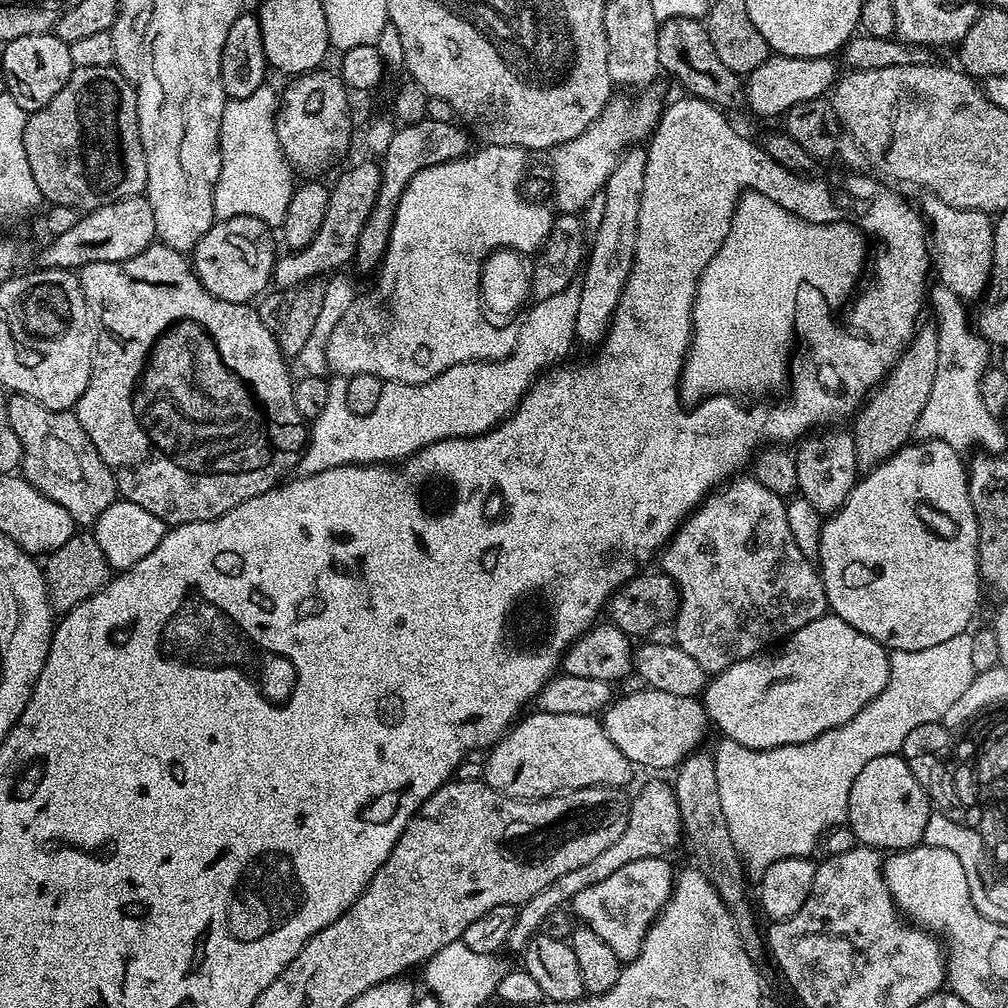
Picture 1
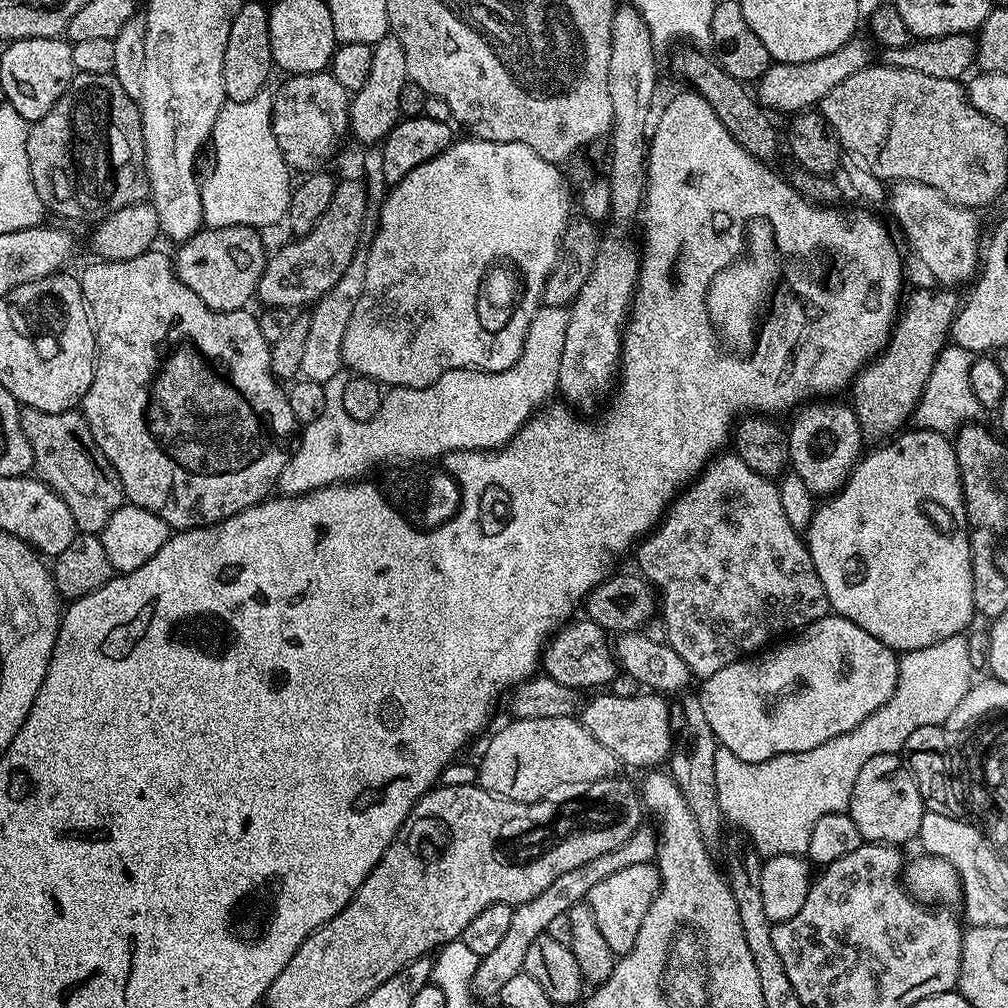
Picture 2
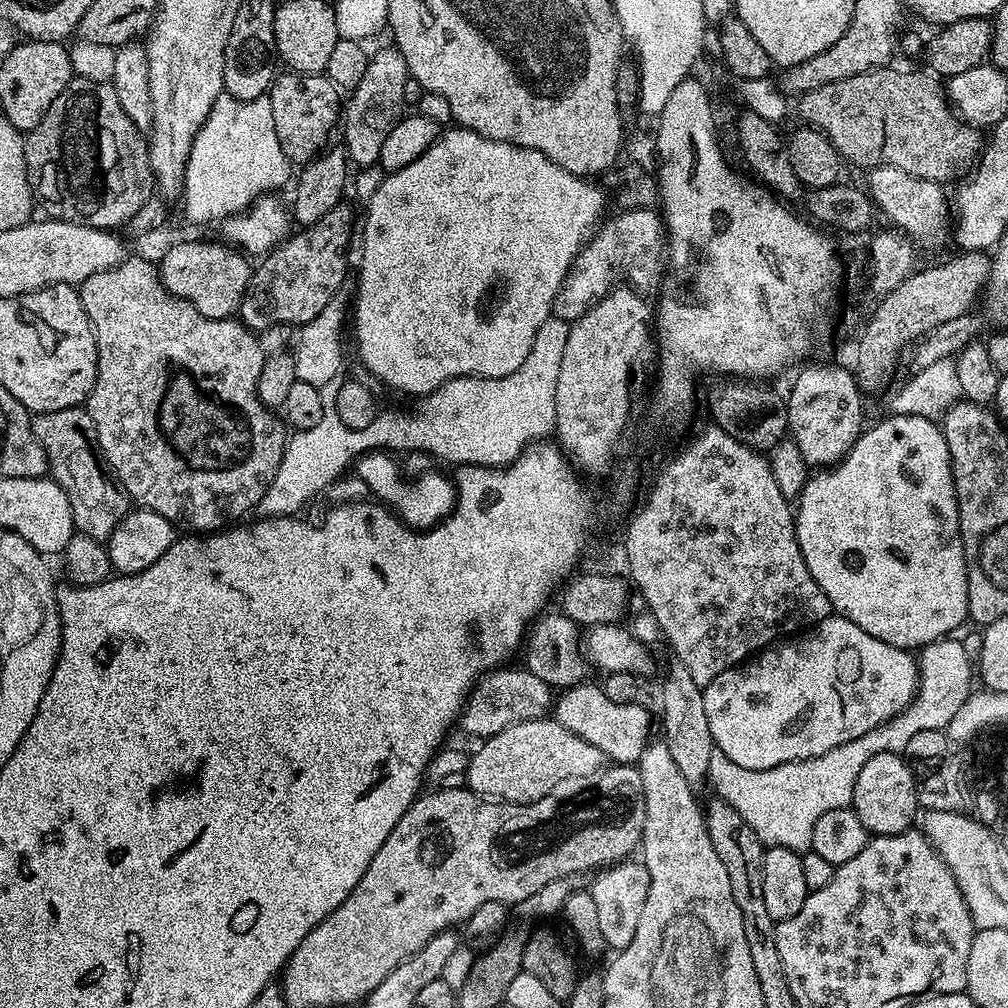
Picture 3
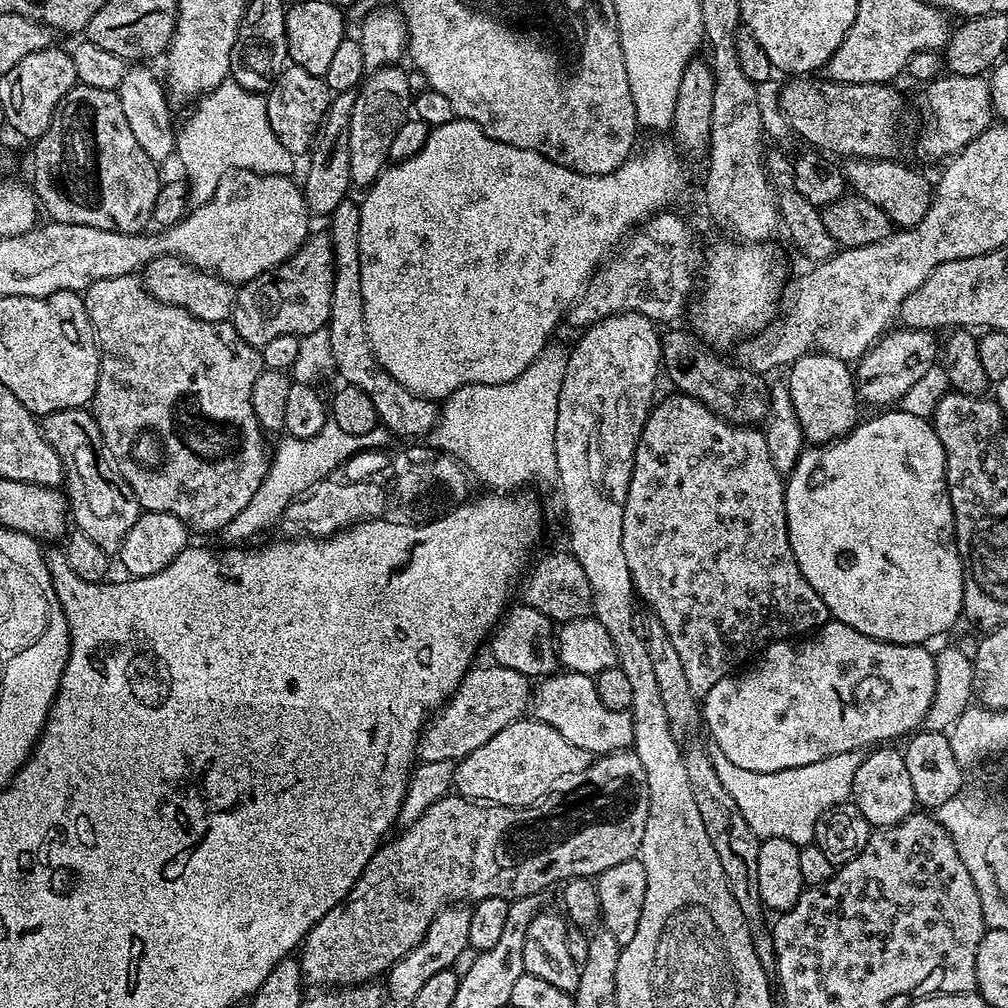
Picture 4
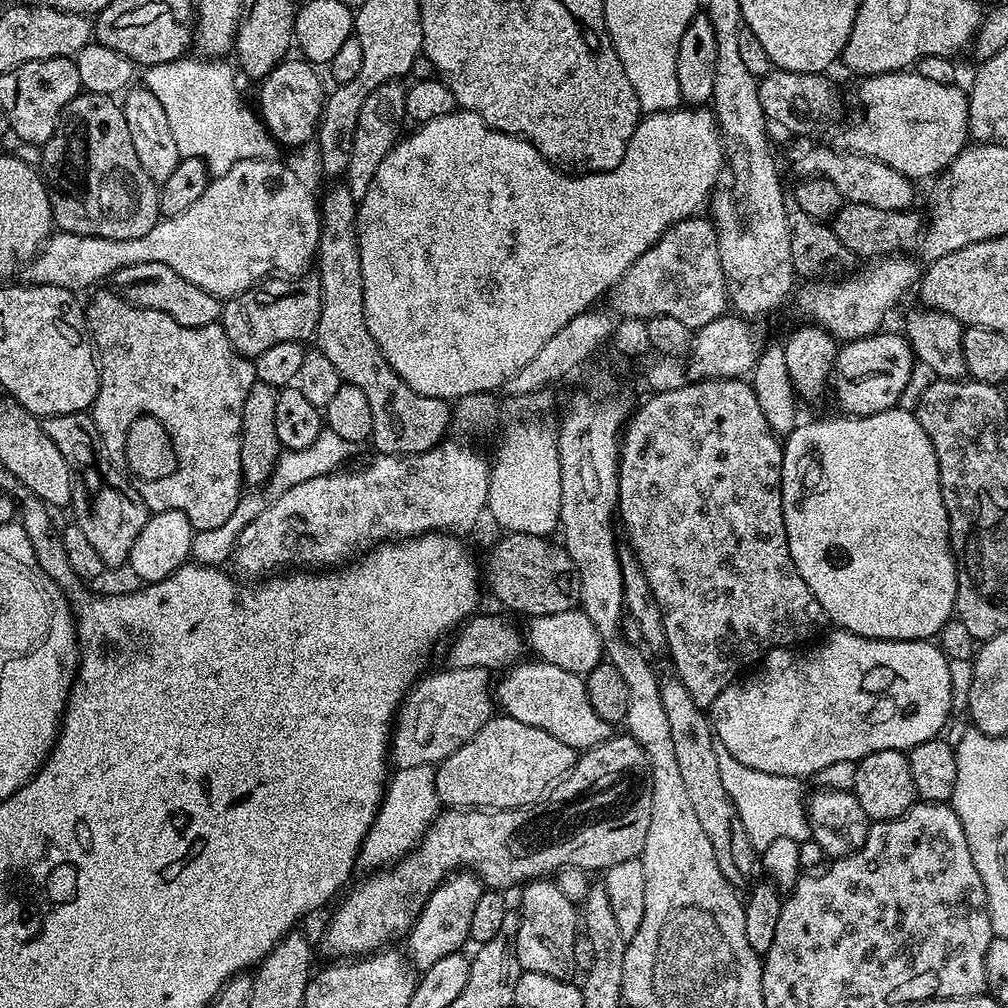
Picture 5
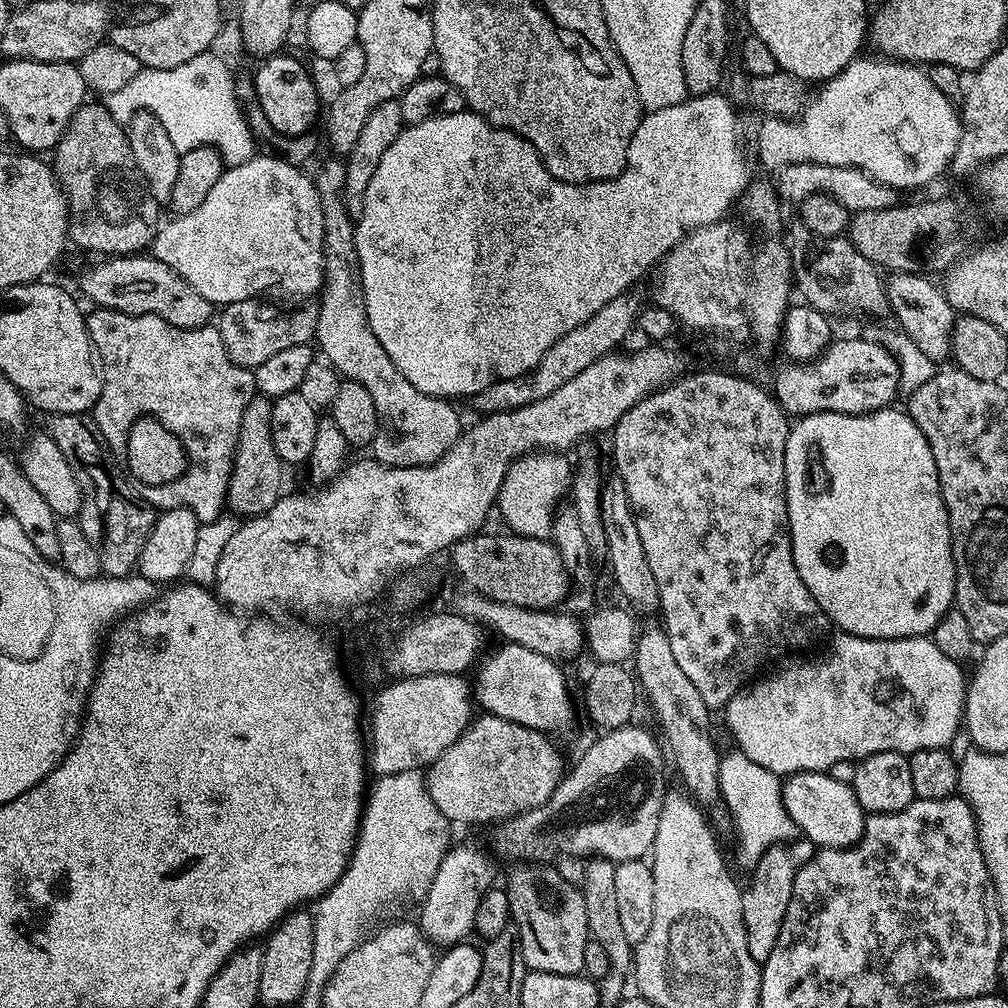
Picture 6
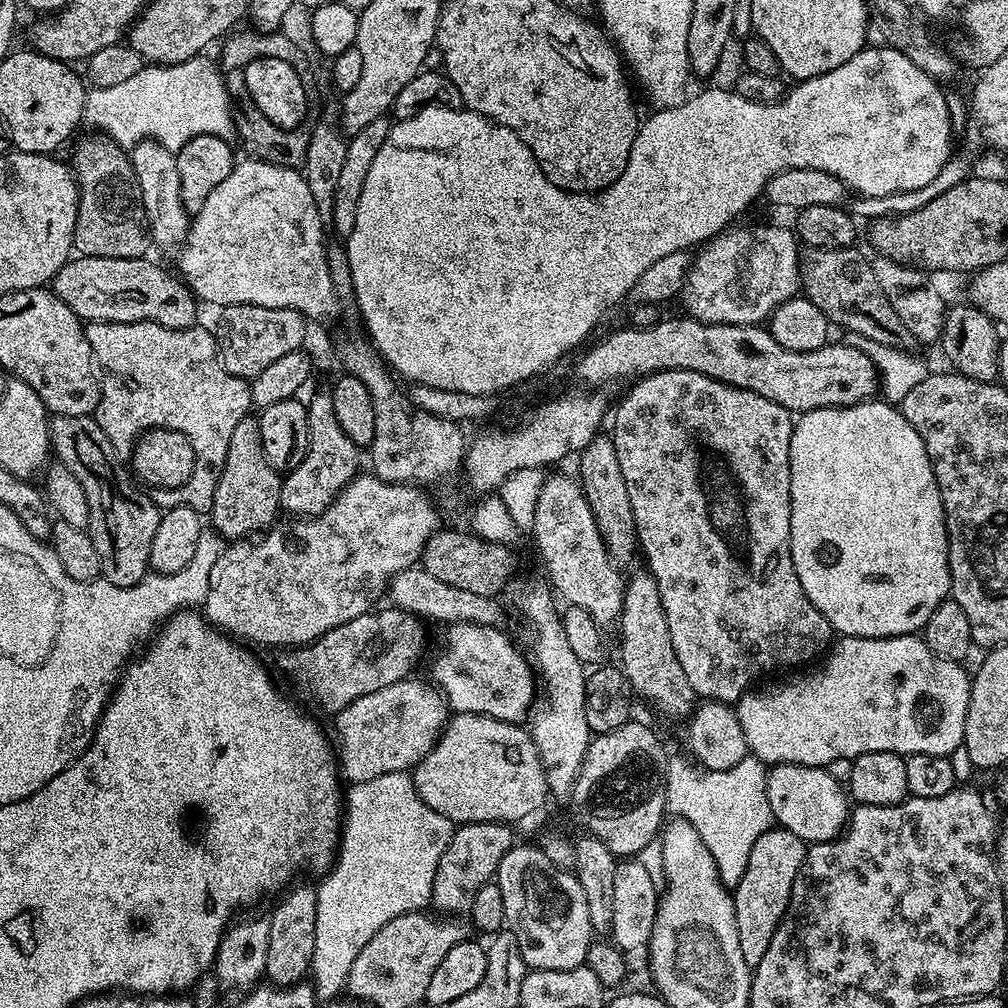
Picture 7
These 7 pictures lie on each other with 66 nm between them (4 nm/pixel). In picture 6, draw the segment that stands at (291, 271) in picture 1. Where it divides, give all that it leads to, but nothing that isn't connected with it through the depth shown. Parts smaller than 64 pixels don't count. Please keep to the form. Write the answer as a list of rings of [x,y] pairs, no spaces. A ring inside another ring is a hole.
[[[253,298],[223,305],[218,312],[220,337],[226,346],[226,354],[238,366],[255,370],[274,354],[290,346],[307,344],[316,335],[316,309],[312,302],[304,302],[301,308],[283,308],[280,304],[267,304],[267,299]]]

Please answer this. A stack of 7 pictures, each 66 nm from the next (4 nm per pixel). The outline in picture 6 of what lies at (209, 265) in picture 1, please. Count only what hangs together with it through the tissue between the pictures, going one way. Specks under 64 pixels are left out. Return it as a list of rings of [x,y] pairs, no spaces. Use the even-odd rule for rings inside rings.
[[[133,254],[131,256],[113,256],[105,259],[104,264],[96,264],[89,272],[80,276],[79,295],[89,300],[89,305],[98,308],[118,310],[122,314],[154,314],[175,328],[202,328],[213,319],[214,305],[186,278],[179,276],[166,262],[156,260],[151,254]]]

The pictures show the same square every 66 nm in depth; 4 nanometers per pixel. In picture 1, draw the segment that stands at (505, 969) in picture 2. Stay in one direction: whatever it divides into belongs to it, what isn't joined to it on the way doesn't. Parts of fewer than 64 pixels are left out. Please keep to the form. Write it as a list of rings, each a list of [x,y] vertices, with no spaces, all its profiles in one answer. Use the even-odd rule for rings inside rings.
[[[652,780],[637,796],[633,795],[630,800],[632,809],[626,822],[626,830],[622,830],[622,838],[610,846],[610,850],[602,850],[598,858],[586,862],[586,866],[578,866],[578,870],[570,870],[562,874],[562,878],[554,878],[546,890],[538,890],[534,898],[519,905],[516,909],[516,921],[510,930],[510,938],[507,942],[509,949],[513,948],[516,954],[523,953],[524,947],[533,935],[540,932],[542,922],[550,910],[558,910],[571,905],[572,899],[586,886],[594,886],[594,882],[602,882],[614,874],[614,870],[622,870],[626,862],[638,862],[638,858],[654,858],[655,856],[667,857],[668,852],[676,848],[676,843],[682,840],[682,825],[680,823],[680,811],[676,805],[676,790],[671,783],[663,784],[660,780]]]

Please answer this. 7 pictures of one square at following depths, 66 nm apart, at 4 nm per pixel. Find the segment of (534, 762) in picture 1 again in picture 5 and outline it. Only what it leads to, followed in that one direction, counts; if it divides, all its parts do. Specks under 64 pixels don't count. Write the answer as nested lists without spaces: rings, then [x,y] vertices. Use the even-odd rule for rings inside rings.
[[[506,714],[493,715],[470,742],[466,742],[450,758],[443,760],[436,768],[437,798],[448,808],[478,808],[481,810],[511,810],[539,804],[552,789],[567,777],[576,766],[577,749],[558,742],[554,734],[538,730],[538,726],[526,726]]]

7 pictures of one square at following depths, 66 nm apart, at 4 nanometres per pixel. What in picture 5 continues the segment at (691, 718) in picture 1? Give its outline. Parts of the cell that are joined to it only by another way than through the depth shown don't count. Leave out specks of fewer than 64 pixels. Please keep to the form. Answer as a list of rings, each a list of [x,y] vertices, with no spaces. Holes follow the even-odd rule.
[[[539,658],[533,661],[533,664],[521,662],[509,667],[501,675],[505,676],[501,678],[500,686],[495,687],[494,694],[506,715],[526,726],[538,726],[538,730],[554,734],[558,742],[566,742],[566,746],[577,750],[593,748],[613,736],[613,725],[604,721],[591,705],[585,677],[581,673],[545,664]]]

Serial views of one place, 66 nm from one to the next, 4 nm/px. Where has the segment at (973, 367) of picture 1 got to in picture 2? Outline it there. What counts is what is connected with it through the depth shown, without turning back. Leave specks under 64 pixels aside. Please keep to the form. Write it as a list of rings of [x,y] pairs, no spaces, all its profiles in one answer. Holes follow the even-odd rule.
[[[945,346],[940,351],[930,370],[930,378],[926,382],[924,393],[912,411],[911,419],[916,428],[952,434],[963,424],[975,421],[979,417],[976,415],[981,415],[982,409],[978,398],[974,398],[974,390],[970,390],[970,366],[973,359],[973,353],[965,348]]]

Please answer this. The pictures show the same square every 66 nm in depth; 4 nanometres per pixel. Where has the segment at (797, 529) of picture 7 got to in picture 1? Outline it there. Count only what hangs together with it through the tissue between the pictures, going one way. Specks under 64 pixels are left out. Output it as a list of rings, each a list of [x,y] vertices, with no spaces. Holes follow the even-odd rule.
[[[941,440],[909,442],[883,464],[865,471],[850,490],[850,498],[846,498],[844,505],[824,520],[818,571],[824,583],[831,615],[842,618],[842,622],[854,626],[854,630],[862,630],[866,638],[874,638],[874,642],[892,652],[924,650],[926,647],[949,641],[954,635],[967,633],[970,628],[968,623],[976,616],[976,607],[980,604],[980,588],[982,589],[978,562],[978,522],[968,493],[966,460],[960,456],[963,455],[957,448]]]

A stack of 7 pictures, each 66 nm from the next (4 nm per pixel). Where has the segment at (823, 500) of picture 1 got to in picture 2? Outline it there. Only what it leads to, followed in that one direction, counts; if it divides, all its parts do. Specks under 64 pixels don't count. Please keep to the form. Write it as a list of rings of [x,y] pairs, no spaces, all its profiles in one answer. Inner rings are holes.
[[[805,403],[795,413],[797,416],[792,420],[792,428],[790,424],[787,429],[788,463],[791,471],[796,472],[802,482],[806,482],[806,490],[810,490],[813,497],[824,498],[839,492],[848,481],[849,474],[862,455],[860,443],[865,443],[866,437],[860,431],[856,410],[851,403],[816,403]]]

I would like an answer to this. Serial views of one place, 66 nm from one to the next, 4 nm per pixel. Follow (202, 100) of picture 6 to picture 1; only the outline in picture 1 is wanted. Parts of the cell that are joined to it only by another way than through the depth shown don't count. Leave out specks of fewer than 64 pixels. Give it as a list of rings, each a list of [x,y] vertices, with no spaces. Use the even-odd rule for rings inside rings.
[[[266,82],[250,98],[241,100],[228,100],[222,114],[220,127],[220,173],[218,182],[212,185],[214,194],[214,214],[216,220],[249,216],[258,218],[270,226],[283,225],[286,218],[286,209],[290,198],[296,189],[296,181],[291,165],[284,157],[282,146],[278,142],[276,133],[276,109],[278,107],[278,92],[271,88],[271,83]]]

